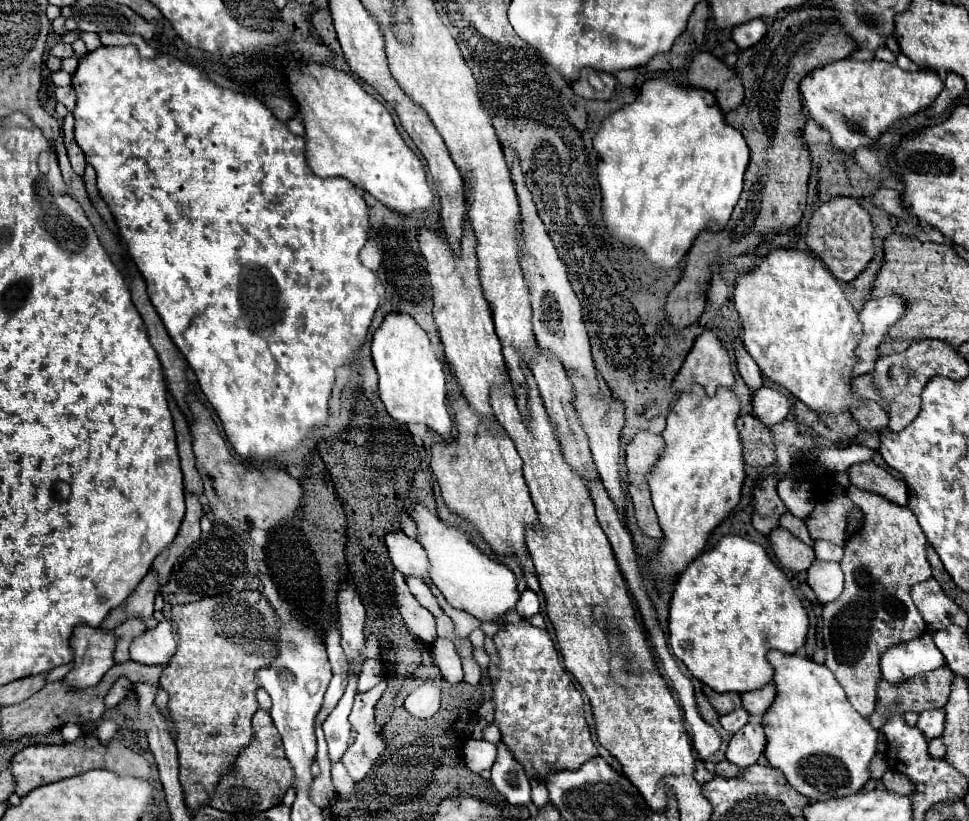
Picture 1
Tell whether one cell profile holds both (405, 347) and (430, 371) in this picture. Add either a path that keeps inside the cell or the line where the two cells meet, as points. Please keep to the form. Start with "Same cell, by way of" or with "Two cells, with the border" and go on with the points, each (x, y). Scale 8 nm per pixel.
Same cell, by way of (416, 360)

